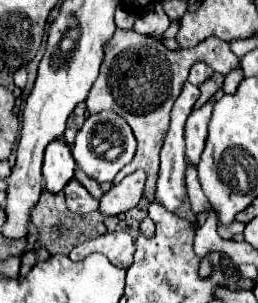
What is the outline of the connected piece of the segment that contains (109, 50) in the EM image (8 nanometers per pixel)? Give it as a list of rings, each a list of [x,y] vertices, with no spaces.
[[[116,30],[114,36],[106,42],[102,68],[96,82],[90,88],[86,106],[90,114],[112,110],[130,124],[138,140],[138,150],[134,160],[128,166],[124,166],[120,172],[122,172],[122,178],[126,178],[134,170],[140,170],[140,168],[146,170],[148,182],[144,188],[143,198],[145,199],[155,191],[159,170],[158,152],[162,148],[162,140],[170,124],[170,110],[174,100],[180,96],[180,90],[188,78],[190,64],[194,62],[206,62],[208,66],[212,66],[214,72],[220,72],[220,74],[228,74],[230,70],[240,68],[238,56],[230,50],[230,46],[224,40],[218,40],[218,38],[204,40],[202,44],[188,50],[180,50],[180,52],[172,52],[158,38],[142,36],[134,30]]]

